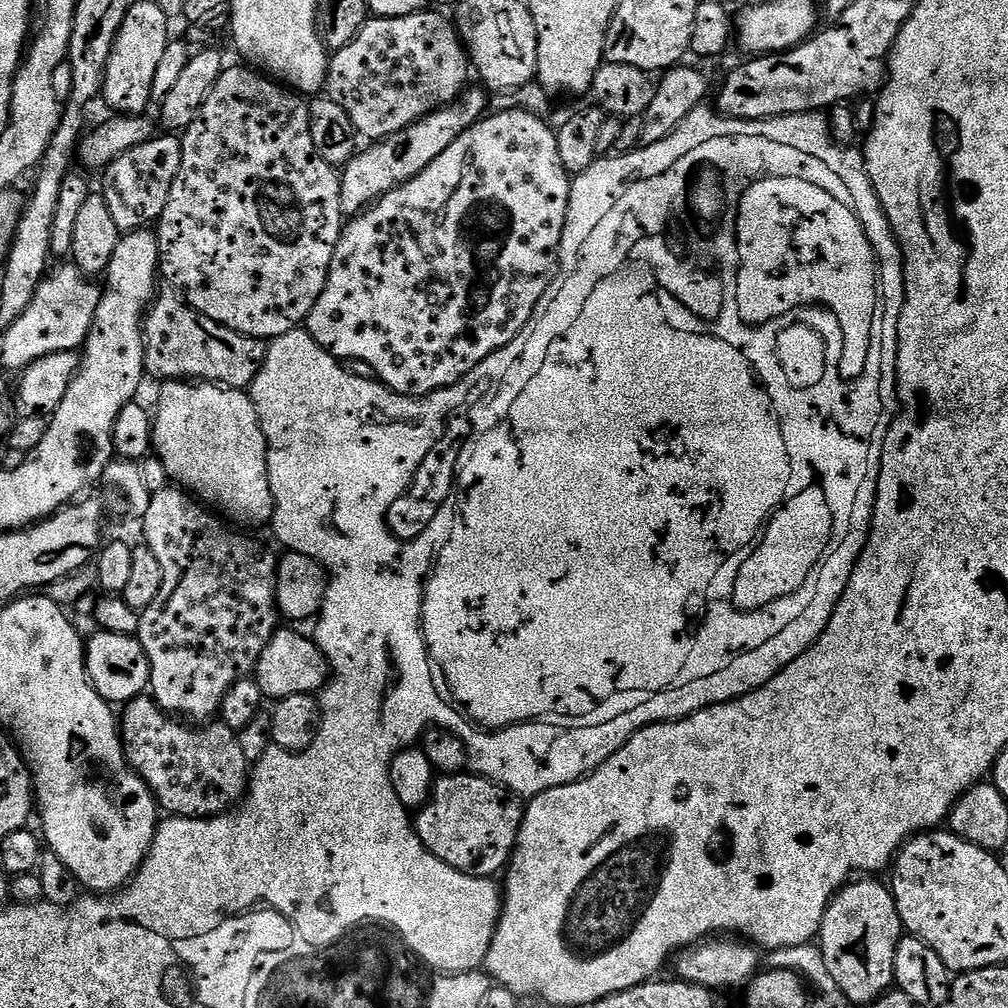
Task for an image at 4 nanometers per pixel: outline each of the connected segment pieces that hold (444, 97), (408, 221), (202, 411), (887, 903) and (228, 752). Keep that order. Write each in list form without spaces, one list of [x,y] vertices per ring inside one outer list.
[[[432,11],[410,14],[406,18],[370,18],[349,44],[331,53],[326,81],[327,99],[338,102],[338,106],[350,114],[350,122],[354,122],[357,133],[363,139],[365,136],[365,141],[384,140],[390,134],[398,134],[398,130],[406,130],[406,126],[456,100],[469,83],[469,54],[455,23],[442,13]]]
[[[506,109],[493,111],[485,115],[474,126],[470,126],[422,174],[418,174],[410,182],[390,190],[381,200],[365,208],[359,216],[351,217],[345,223],[338,246],[334,250],[334,258],[330,262],[330,270],[326,278],[326,286],[314,302],[306,321],[306,330],[330,355],[341,362],[357,360],[360,364],[372,368],[371,375],[385,384],[392,392],[400,396],[428,396],[443,388],[458,383],[463,376],[470,374],[490,354],[502,350],[530,322],[542,294],[552,284],[558,271],[558,257],[562,230],[566,226],[566,210],[570,202],[572,176],[562,166],[562,158],[558,155],[556,132],[547,124],[543,115],[536,115],[526,109]]]
[[[170,380],[159,387],[160,397],[156,400],[156,412],[154,408],[152,416],[152,446],[154,456],[164,463],[172,479],[169,481],[175,482],[197,501],[203,502],[241,529],[256,530],[252,528],[271,525],[274,494],[270,490],[268,477],[268,443],[262,434],[251,395],[238,388],[187,380]]]
[[[856,878],[845,884],[829,902],[818,933],[826,967],[853,1006],[871,1006],[894,984],[894,954],[902,925],[891,887],[876,880]]]
[[[148,694],[123,705],[118,723],[128,765],[146,782],[165,813],[201,818],[223,816],[243,801],[248,790],[250,761],[242,754],[237,732],[230,730],[230,726],[222,722],[193,726],[159,708]]]

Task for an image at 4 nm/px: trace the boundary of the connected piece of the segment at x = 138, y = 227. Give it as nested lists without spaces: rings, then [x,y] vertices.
[[[157,135],[142,146],[134,146],[134,150],[126,150],[108,167],[103,169],[104,189],[102,195],[106,206],[110,206],[110,215],[114,218],[114,226],[122,234],[138,232],[155,225],[160,219],[162,210],[166,210],[166,198],[170,198],[170,186],[174,186],[174,178],[178,178],[178,170],[182,166],[182,146],[175,135]]]

